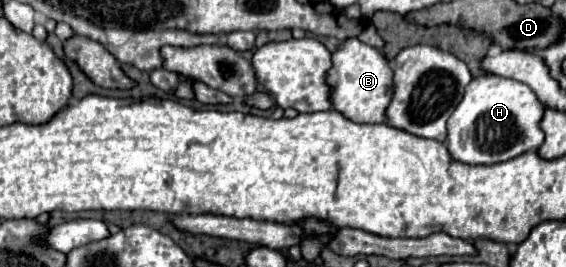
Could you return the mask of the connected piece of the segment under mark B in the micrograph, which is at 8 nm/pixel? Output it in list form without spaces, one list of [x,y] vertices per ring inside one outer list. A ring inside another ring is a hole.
[[[348,38],[332,54],[332,70],[326,76],[332,86],[332,108],[350,118],[352,122],[382,124],[386,122],[386,110],[394,96],[394,74],[388,60],[372,46],[360,42],[358,38]]]

